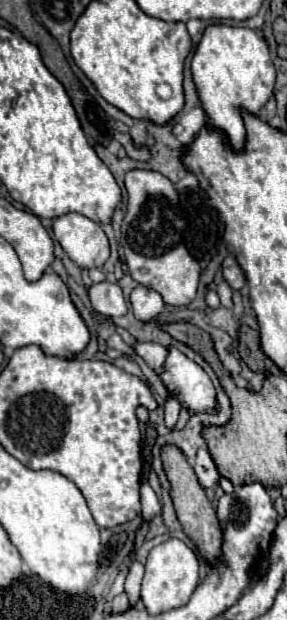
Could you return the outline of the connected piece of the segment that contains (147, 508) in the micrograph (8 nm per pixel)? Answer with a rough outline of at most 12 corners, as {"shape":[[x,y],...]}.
{"shape":[[148,482],[140,486],[142,524],[154,520],[162,512],[156,492]]}

